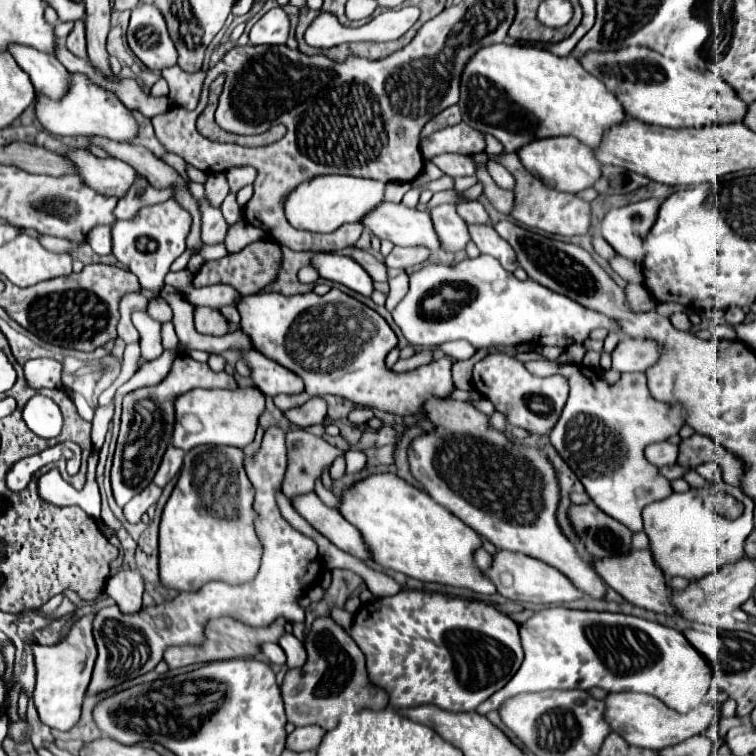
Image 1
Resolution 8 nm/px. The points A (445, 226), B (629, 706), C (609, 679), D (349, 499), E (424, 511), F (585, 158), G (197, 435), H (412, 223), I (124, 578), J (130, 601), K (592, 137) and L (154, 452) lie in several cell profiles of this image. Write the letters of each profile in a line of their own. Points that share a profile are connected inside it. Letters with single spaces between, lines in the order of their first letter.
A
B
C
D E
F
G
H
I J
K
L

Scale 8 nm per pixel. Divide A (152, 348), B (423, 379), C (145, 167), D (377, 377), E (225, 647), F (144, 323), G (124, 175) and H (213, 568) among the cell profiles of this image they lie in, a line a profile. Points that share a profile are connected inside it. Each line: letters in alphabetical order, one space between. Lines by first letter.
A F
B D
C
E
G
H

